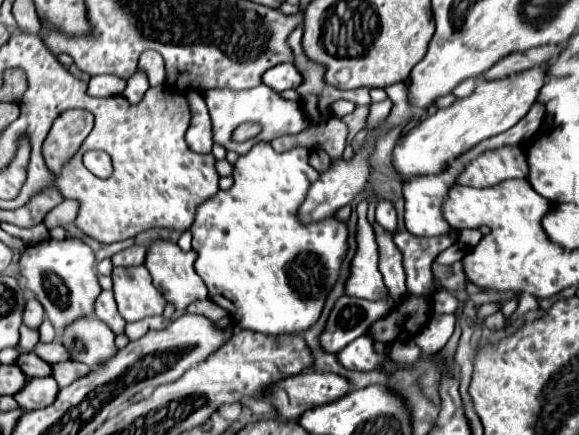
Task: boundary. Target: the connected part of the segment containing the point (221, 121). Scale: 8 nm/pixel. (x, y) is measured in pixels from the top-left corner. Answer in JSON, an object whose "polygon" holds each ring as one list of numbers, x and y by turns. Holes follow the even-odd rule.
{"polygon":[[259,85,253,87,249,91,231,91,231,89,207,89,203,91,203,99,209,107,209,115,213,121,213,141,221,147,225,147,227,151,235,151,237,155,245,155,251,151,251,147,255,145,253,141,265,141,271,143,273,139,281,137,281,135,295,135,301,133,309,121,301,109,301,105,297,101,285,101,281,99,273,89,269,89,267,85],[241,123,261,123,263,131,257,139,251,139,247,143,235,143,231,139,231,133,235,131,237,125]]}

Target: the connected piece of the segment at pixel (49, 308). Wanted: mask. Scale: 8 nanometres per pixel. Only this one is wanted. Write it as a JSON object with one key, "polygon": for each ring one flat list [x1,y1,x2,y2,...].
{"polygon":[[67,237,63,241,47,239,37,245,29,245,19,257,19,273,27,279,27,289,35,293,45,309,45,315,51,319,57,331,83,315,91,315,95,297,101,293,95,275,93,251,81,239,73,237]]}

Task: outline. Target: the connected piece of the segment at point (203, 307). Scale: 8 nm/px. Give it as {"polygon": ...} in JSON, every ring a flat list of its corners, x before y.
{"polygon":[[205,299,205,301,197,301,197,303,191,303,191,305,187,307,187,311,189,311,189,313,201,313,201,315,206,316,212,321,217,321,225,316,229,316,227,311,209,299]]}

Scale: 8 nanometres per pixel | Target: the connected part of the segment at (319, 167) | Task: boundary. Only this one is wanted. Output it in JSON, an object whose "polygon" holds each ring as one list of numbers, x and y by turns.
{"polygon":[[311,151,311,155,309,155,309,165,311,165,317,173,325,173,325,171,329,169,329,165,331,165,331,159,329,159,329,155,323,153,323,151]]}

